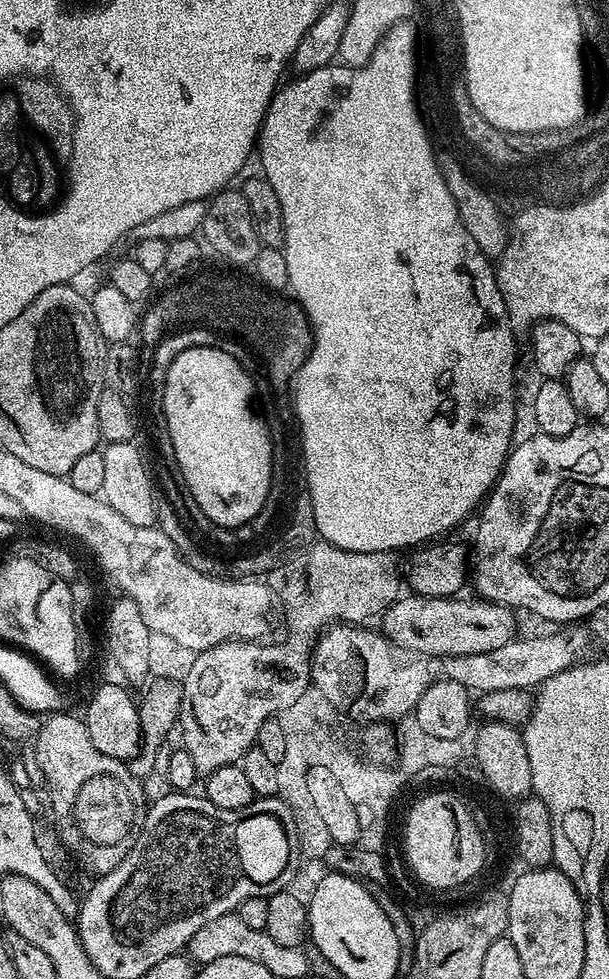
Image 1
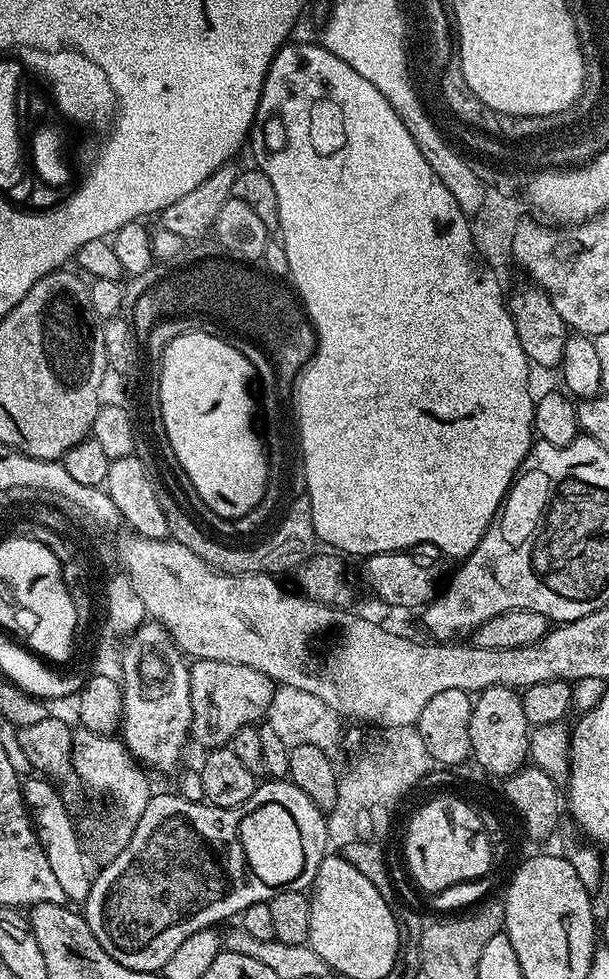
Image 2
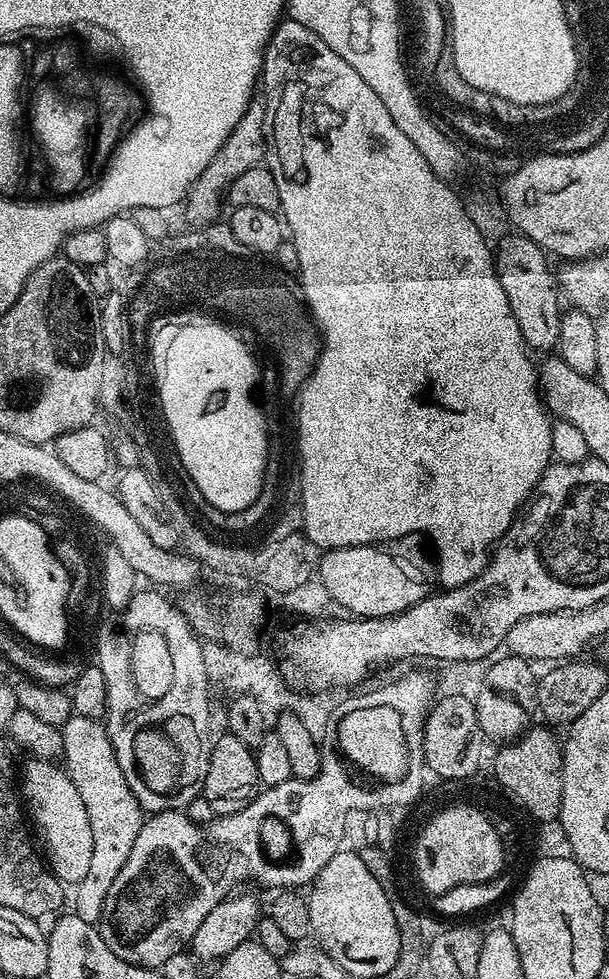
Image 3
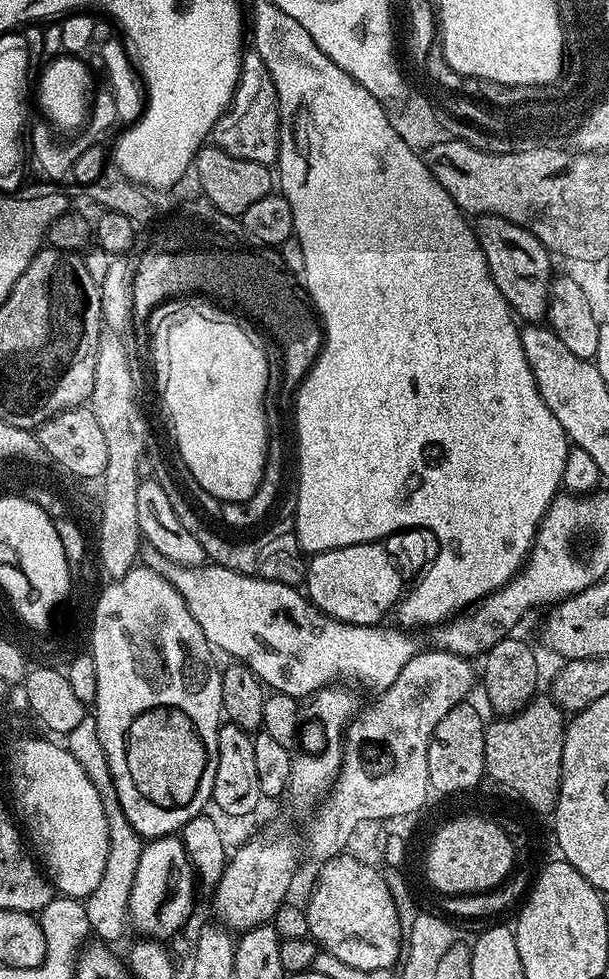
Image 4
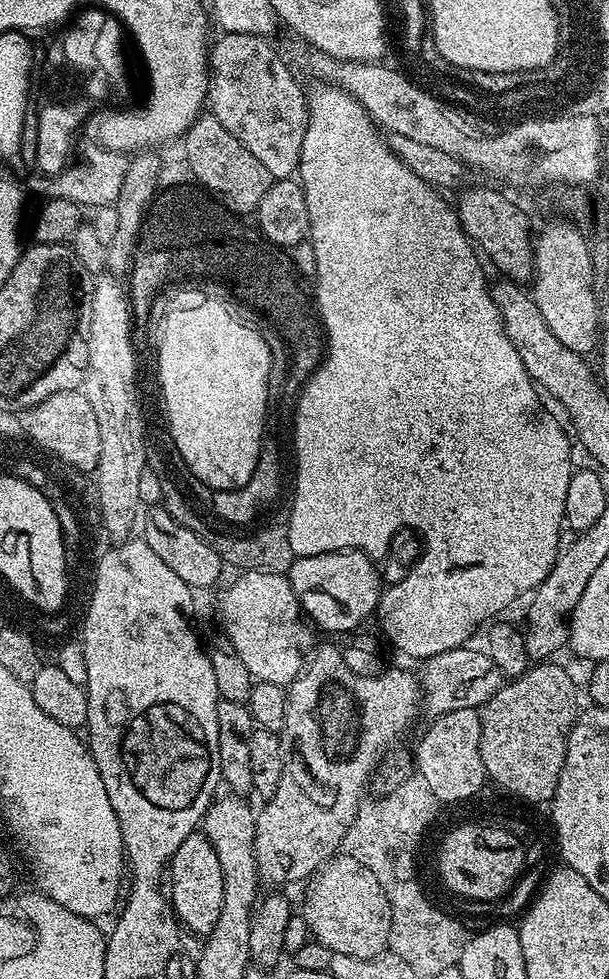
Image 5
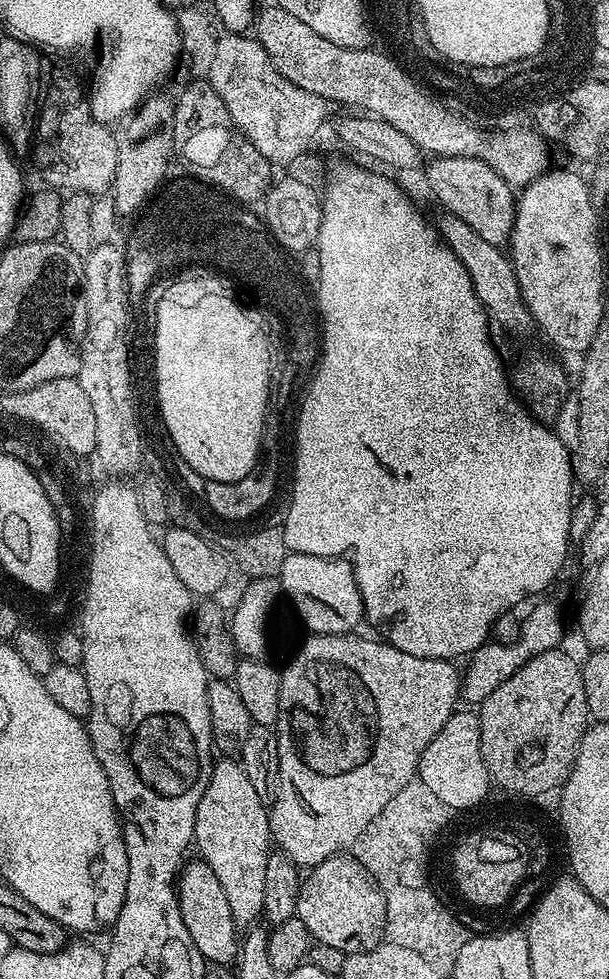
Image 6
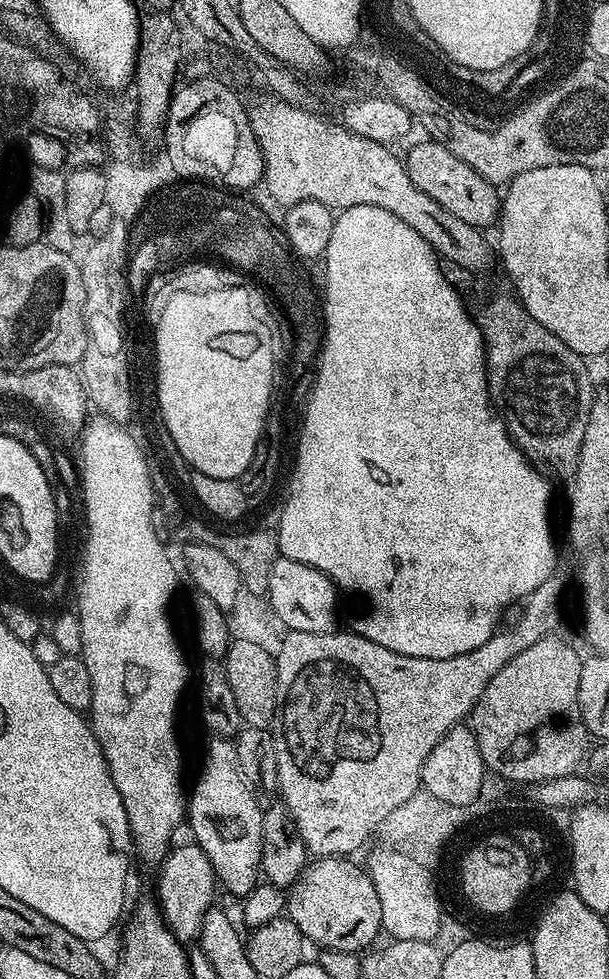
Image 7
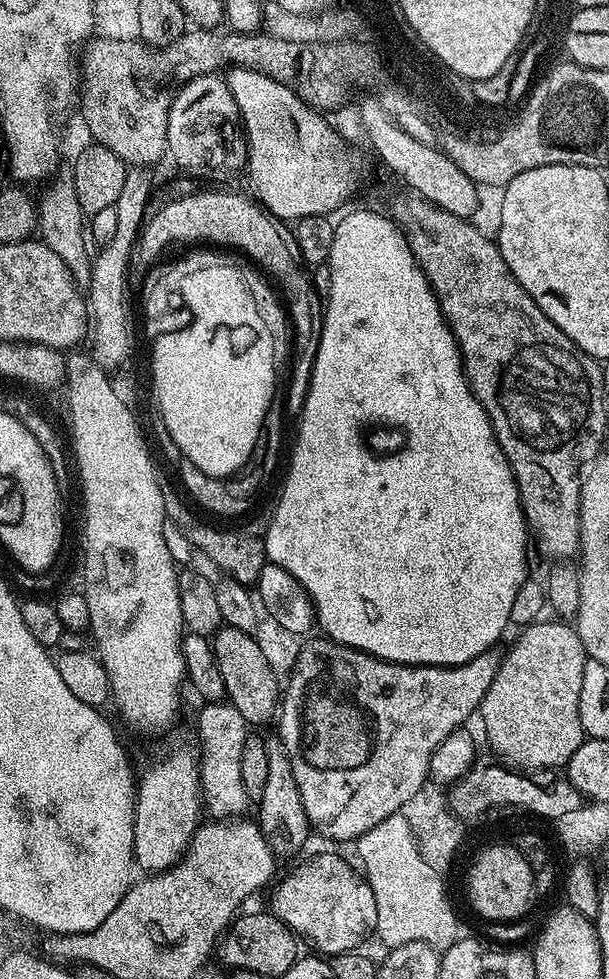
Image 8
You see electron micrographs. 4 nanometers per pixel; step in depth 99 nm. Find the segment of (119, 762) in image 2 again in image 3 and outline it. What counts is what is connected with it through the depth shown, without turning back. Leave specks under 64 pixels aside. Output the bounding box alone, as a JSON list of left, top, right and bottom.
[59,714,146,925]

